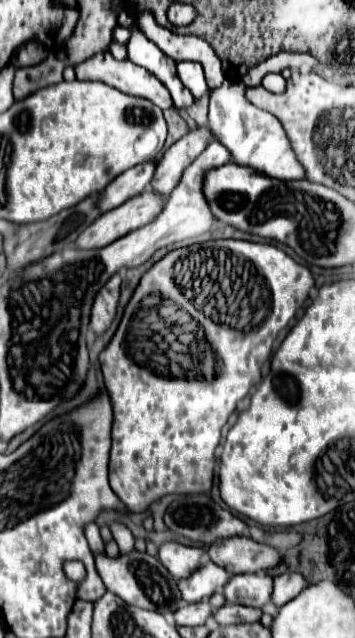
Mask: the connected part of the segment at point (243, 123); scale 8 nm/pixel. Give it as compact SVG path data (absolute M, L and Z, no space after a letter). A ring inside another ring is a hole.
M225 80L219 88L215 88L207 126L219 138L219 142L231 150L237 164L251 166L261 174L277 180L303 180L305 170L295 158L281 122L273 114L259 110L251 102L247 102L245 88L247 86L241 80Z

